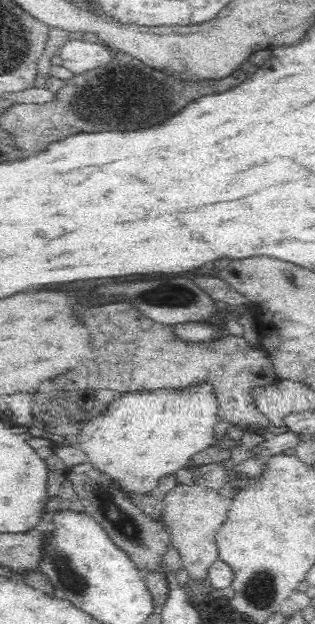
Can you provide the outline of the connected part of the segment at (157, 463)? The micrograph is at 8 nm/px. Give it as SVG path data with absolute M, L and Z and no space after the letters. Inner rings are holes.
M194 382L176 388L158 390L122 391L112 404L101 406L97 415L84 422L77 444L86 453L88 461L100 472L114 478L128 495L138 499L157 486L163 476L175 473L191 464L192 456L214 442L214 425L219 418L219 402L215 387L210 382Z

